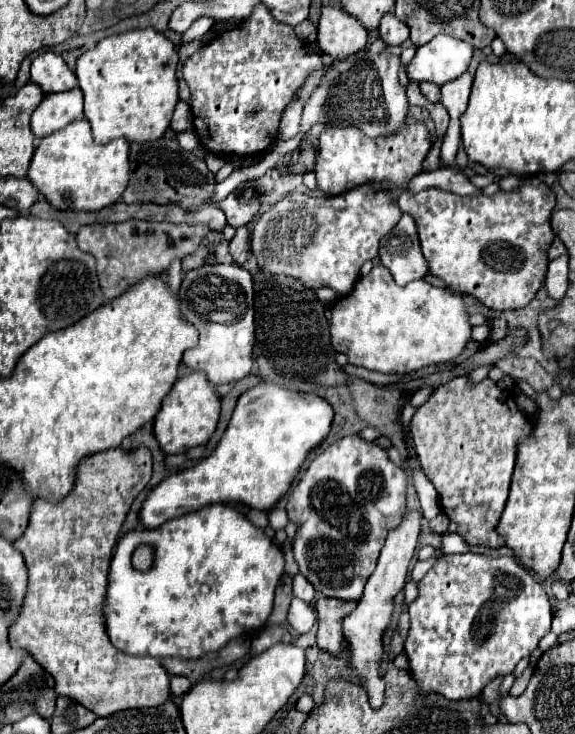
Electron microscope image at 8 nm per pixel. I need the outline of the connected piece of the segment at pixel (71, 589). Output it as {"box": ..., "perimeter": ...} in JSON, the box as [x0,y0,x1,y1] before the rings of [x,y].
{"box":[9,445,171,717],"perimeter":[[[143,445],[131,449],[131,453],[117,447],[85,457],[77,469],[77,483],[73,493],[57,505],[45,499],[37,499],[31,507],[25,533],[13,543],[13,547],[25,557],[25,565],[29,569],[29,587],[21,615],[9,631],[9,641],[13,647],[29,651],[33,659],[53,675],[57,695],[79,701],[97,717],[107,717],[125,709],[159,707],[171,697],[169,675],[161,667],[161,661],[151,657],[133,657],[117,651],[111,645],[103,623],[103,599],[107,591],[107,569],[113,545],[117,543],[119,529],[131,509],[131,503],[149,483],[151,473],[151,451]]]}

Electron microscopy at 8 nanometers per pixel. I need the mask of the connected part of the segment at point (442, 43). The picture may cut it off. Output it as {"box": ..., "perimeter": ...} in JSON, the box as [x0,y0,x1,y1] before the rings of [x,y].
{"box":[409,35,473,85],"perimeter":[[[437,35],[433,41],[419,47],[415,57],[409,61],[409,81],[445,85],[467,71],[471,55],[473,47],[469,43],[449,35]]]}

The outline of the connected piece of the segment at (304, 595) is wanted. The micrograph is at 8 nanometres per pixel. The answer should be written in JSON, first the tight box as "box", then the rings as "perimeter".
{"box":[293,573,315,603],"perimeter":[[[297,573],[293,577],[293,593],[295,593],[295,597],[303,599],[305,603],[313,603],[315,601],[315,589],[301,573]]]}

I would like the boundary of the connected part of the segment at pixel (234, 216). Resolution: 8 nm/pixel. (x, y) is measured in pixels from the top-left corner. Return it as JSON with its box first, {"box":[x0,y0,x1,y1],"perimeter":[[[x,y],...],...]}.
{"box":[219,181,265,229],"perimeter":[[[245,181],[225,201],[221,201],[219,207],[227,215],[227,223],[237,229],[257,215],[263,195],[265,191],[257,181]]]}

